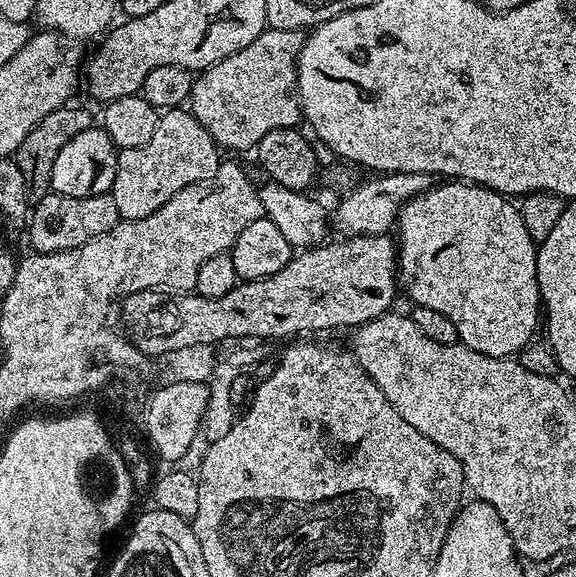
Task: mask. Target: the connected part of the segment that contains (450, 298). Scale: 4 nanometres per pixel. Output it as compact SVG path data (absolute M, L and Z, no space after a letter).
M445 180L434 186L427 192L412 198L401 210L401 215L397 217L395 223L395 241L397 247L397 280L400 293L410 301L414 306L423 308L435 308L435 312L443 312L455 324L460 345L471 348L475 352L483 352L492 358L507 358L520 355L521 350L532 340L539 330L539 318L537 322L537 313L542 313L541 293L537 283L537 247L532 236L527 232L527 227L523 224L523 216L516 205L513 206L508 197L503 194L496 194L493 190L488 190L486 186L478 186L462 182L460 180Z

